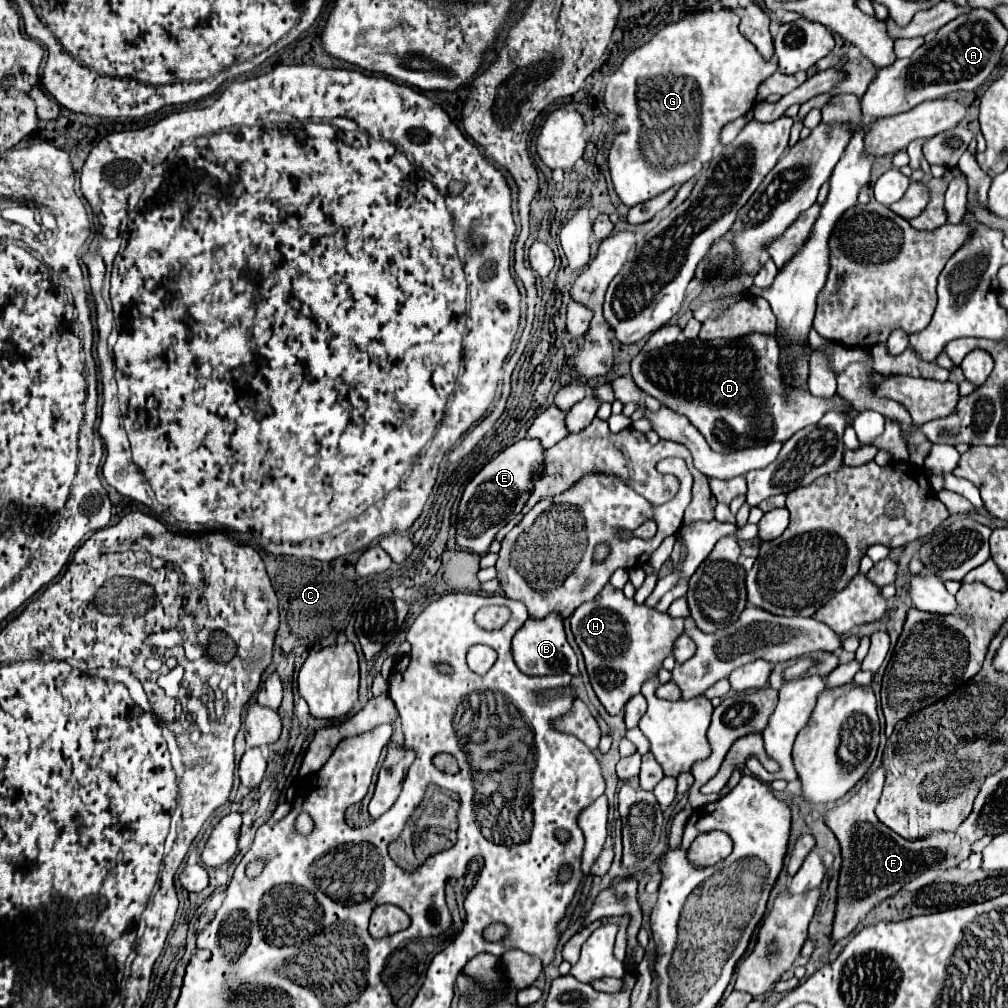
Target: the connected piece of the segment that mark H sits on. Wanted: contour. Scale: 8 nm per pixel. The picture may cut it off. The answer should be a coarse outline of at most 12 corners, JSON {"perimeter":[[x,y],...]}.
{"perimeter":[[611,584],[571,630],[611,716],[661,670],[685,618]]}

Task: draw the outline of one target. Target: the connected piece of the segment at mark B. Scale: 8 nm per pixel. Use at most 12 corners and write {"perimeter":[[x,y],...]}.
{"perimeter":[[555,612],[527,622],[512,639],[529,676],[577,674],[577,656]]}

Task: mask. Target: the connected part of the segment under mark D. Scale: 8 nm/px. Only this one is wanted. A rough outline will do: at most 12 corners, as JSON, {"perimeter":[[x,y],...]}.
{"perimeter":[[775,336],[637,354],[635,384],[713,450],[783,442],[835,394],[781,384]]}

